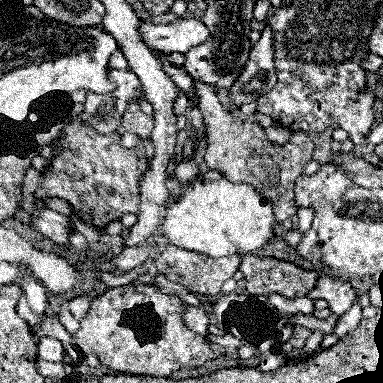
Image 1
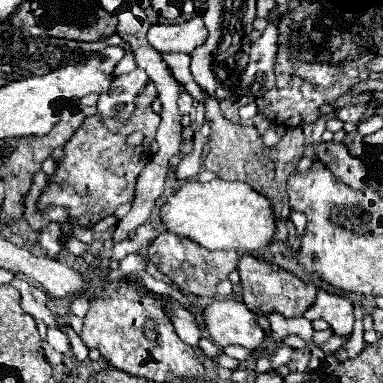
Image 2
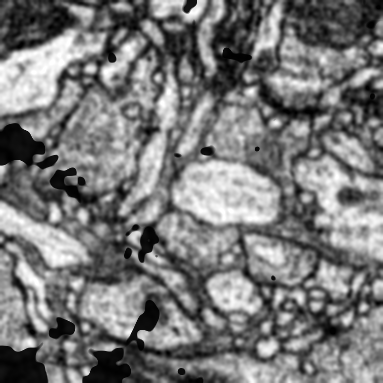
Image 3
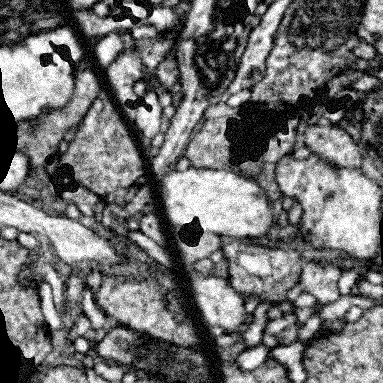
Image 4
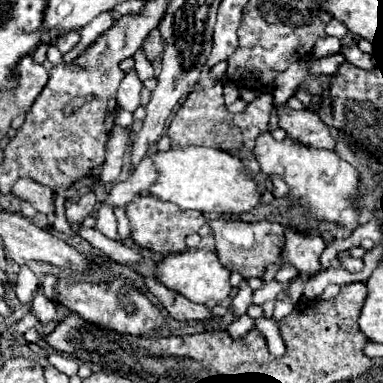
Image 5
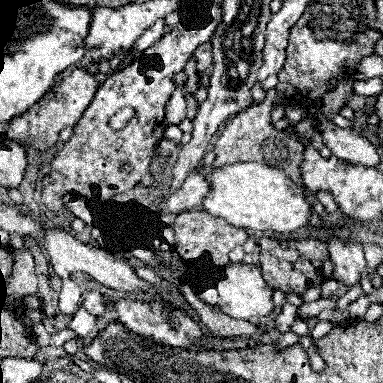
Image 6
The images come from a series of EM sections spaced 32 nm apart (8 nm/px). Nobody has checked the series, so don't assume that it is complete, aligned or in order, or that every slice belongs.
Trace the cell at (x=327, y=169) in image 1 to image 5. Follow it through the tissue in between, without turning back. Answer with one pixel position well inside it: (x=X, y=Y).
(x=323, y=184)

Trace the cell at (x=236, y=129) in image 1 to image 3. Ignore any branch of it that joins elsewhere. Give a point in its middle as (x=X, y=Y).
(x=240, y=134)

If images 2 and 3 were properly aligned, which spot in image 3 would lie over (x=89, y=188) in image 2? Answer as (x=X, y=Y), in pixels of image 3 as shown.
(x=92, y=162)

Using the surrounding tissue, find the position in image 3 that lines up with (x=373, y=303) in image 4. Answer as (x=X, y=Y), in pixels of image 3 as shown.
(x=382, y=299)

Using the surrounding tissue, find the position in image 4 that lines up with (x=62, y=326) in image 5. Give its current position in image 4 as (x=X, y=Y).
(x=109, y=334)

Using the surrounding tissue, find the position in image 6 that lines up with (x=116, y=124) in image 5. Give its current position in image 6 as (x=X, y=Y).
(x=164, y=138)

